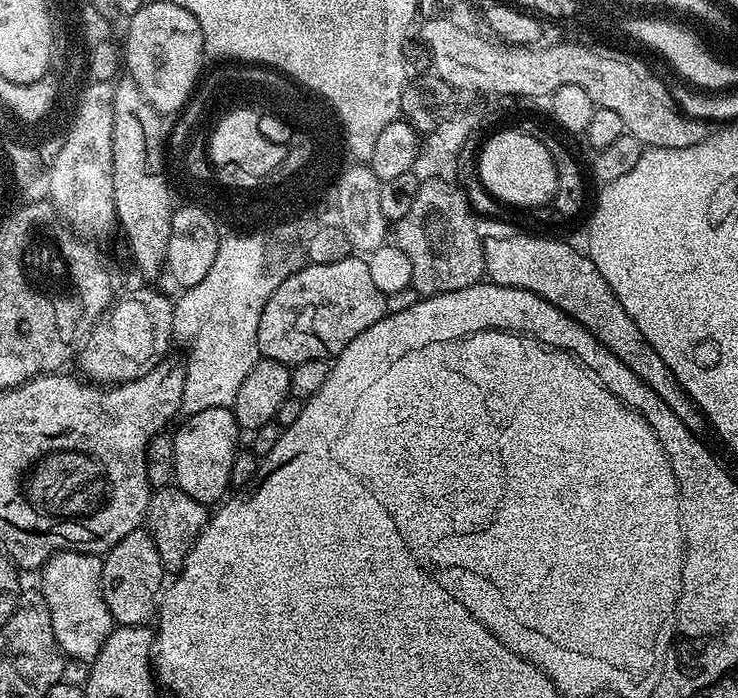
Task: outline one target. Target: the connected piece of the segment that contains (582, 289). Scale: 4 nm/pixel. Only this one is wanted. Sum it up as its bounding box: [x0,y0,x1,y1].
[476,217,708,435]

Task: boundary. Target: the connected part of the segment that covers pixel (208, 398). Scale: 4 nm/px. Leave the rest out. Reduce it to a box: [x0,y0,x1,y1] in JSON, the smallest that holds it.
[172,234,288,414]

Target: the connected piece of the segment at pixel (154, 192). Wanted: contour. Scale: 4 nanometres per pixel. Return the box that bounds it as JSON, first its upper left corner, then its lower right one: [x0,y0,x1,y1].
[112,78,174,280]

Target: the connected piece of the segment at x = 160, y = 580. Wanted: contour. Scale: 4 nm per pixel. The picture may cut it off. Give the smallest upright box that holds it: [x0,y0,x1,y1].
[102,530,166,626]

